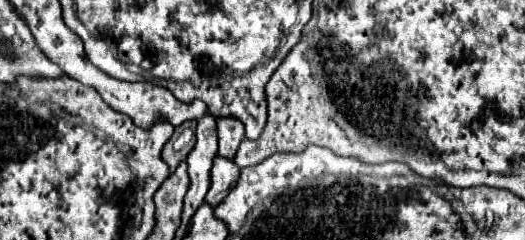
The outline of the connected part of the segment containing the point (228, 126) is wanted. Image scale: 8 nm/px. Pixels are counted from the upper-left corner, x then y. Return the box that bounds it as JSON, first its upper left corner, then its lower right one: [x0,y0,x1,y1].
[217,118,245,160]

